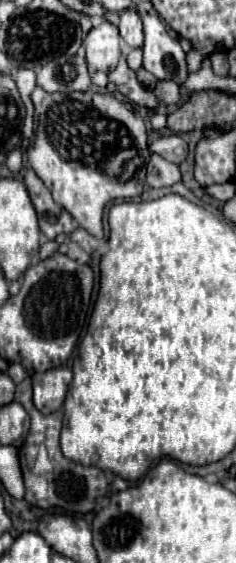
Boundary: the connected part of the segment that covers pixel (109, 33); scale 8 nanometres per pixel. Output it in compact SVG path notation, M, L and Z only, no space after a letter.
M103 20L99 26L93 26L83 40L87 52L87 66L91 70L111 72L121 56L119 44L121 44L121 36L115 24Z

